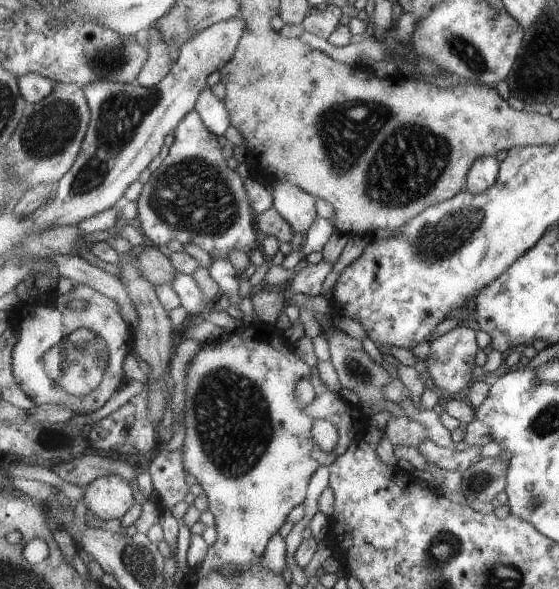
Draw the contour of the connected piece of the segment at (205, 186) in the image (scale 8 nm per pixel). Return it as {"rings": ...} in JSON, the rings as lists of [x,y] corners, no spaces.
{"rings":[[[194,110],[184,117],[184,121],[174,131],[174,142],[161,166],[151,173],[149,180],[137,200],[140,226],[145,237],[162,246],[169,241],[190,243],[206,251],[214,259],[228,259],[230,249],[236,249],[249,257],[259,243],[256,241],[256,227],[252,217],[253,206],[247,191],[247,183],[234,169],[228,167],[224,159],[223,147],[218,143],[218,135],[211,133]]]}

